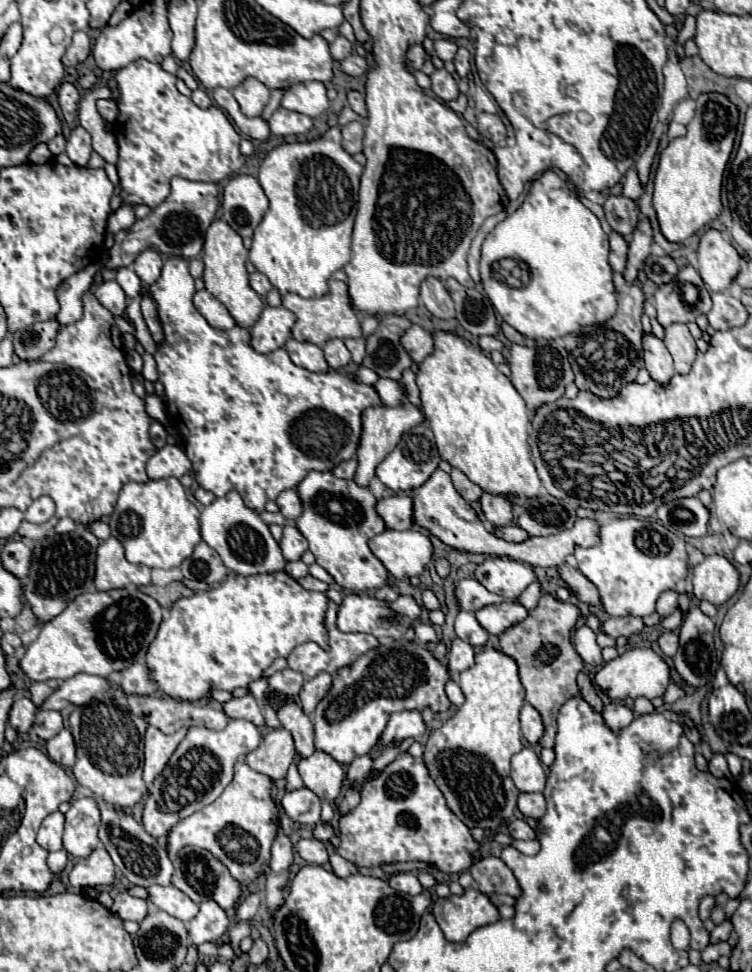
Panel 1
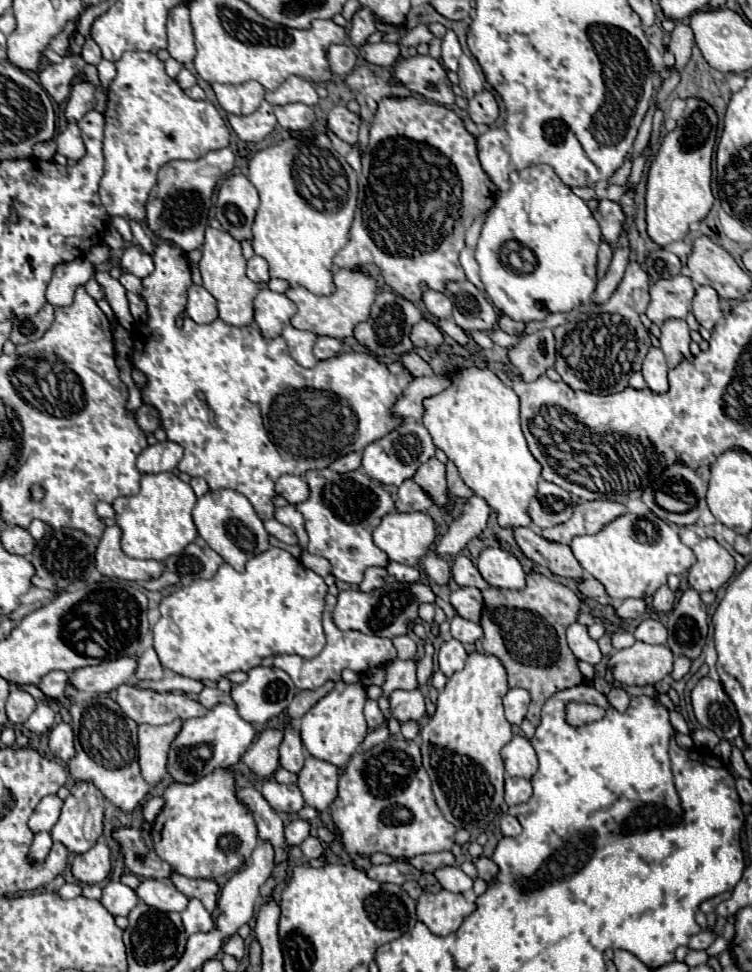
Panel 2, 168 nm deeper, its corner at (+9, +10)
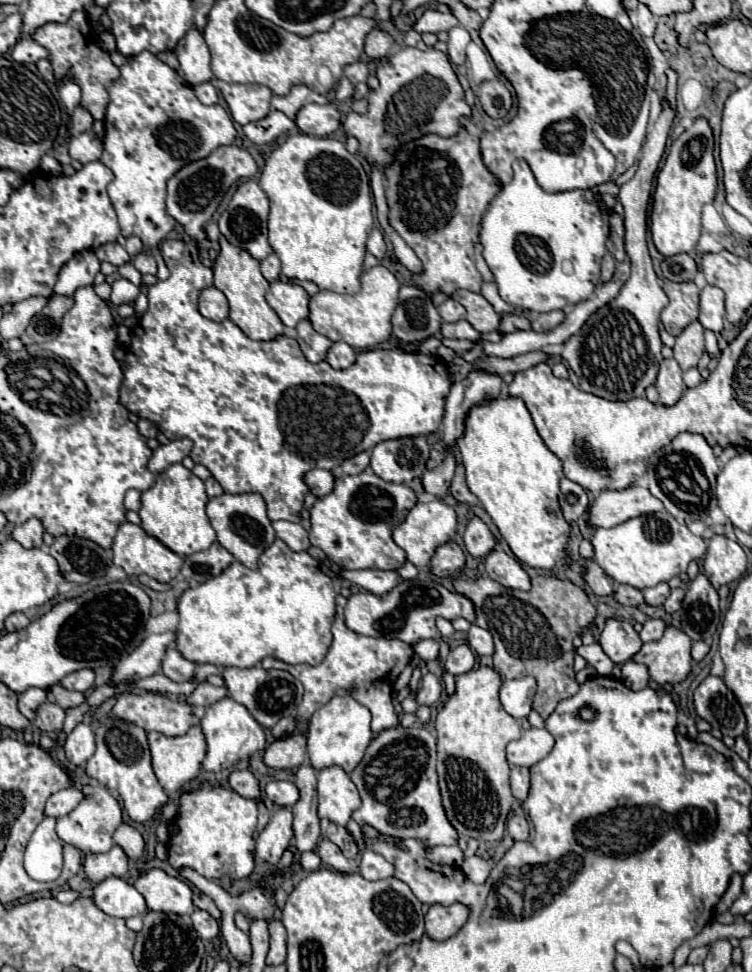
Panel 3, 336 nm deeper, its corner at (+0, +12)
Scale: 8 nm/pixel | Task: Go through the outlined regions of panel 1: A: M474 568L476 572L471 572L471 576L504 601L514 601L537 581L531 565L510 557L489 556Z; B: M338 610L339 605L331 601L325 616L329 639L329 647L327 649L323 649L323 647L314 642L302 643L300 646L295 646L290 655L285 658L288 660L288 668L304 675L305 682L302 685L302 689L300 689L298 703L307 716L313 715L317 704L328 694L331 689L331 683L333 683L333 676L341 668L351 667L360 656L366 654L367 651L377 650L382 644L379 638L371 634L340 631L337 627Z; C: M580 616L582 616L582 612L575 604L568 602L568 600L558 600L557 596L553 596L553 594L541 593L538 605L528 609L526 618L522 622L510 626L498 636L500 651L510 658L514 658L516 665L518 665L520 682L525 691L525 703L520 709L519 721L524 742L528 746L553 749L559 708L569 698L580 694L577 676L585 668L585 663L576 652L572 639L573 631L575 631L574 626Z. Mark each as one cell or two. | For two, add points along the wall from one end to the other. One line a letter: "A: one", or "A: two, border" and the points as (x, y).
A: one
B: two, border (332, 676), (328, 672), (321, 671), (305, 681)
C: two, border (525, 702), (527, 701), (541, 717), (543, 733), (539, 738), (538, 746)

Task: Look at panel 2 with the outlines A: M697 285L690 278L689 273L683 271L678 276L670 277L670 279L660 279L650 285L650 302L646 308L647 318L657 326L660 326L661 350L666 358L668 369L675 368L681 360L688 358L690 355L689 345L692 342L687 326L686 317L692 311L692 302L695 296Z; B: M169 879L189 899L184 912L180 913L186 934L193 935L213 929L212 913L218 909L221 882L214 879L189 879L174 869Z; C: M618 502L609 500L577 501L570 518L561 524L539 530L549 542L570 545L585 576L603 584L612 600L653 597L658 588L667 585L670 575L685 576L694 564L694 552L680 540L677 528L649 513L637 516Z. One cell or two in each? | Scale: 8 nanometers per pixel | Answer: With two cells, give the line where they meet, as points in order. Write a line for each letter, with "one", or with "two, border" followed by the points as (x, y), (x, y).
A: two, border (685, 319), (670, 317), (665, 319), (660, 325)
B: two, border (189, 899), (196, 897), (211, 913)
C: two, border (625, 513), (618, 515), (595, 533), (577, 535), (570, 544)

